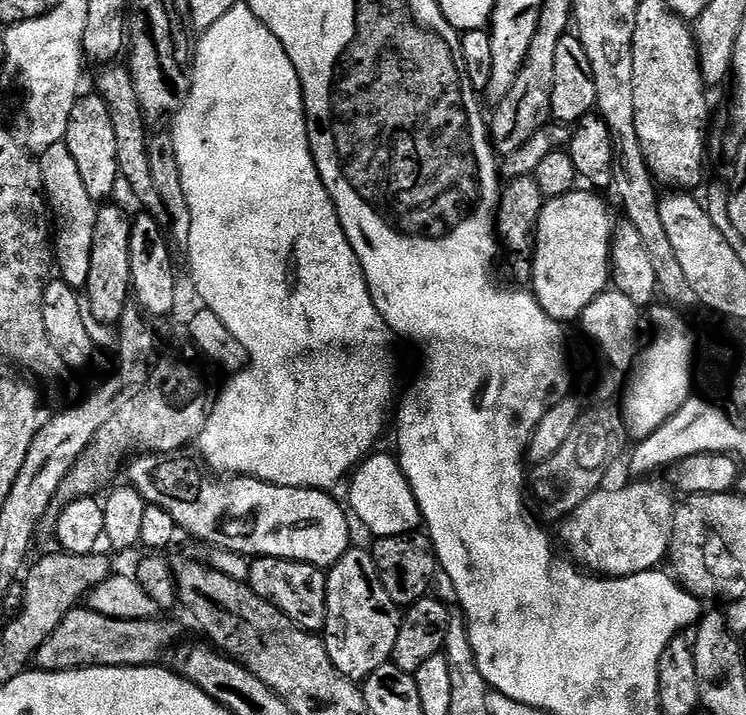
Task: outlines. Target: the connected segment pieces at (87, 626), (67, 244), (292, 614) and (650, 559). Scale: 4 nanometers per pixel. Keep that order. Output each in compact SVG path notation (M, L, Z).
M87 606L71 608L66 618L58 622L58 628L37 649L35 667L42 672L65 672L71 668L155 665L159 661L156 659L173 647L172 639L176 636L175 622L160 619L123 620L98 614Z
M61 142L39 153L38 163L46 203L54 217L54 264L59 279L65 280L71 288L87 289L90 278L90 254L94 246L94 222L98 211L97 201L86 194L86 186L78 175L78 166L74 163L67 144Z
M257 556L246 568L246 583L264 600L280 608L295 624L307 632L319 633L326 618L326 590L328 578L325 569L317 564L303 564L297 560L276 560L273 556Z
M628 484L625 488L608 488L590 494L582 506L569 516L563 517L559 525L560 536L569 548L571 559L589 573L607 576L633 576L639 572L651 572L665 563L668 547L672 541L672 519L676 517L677 505L672 496L660 484Z

